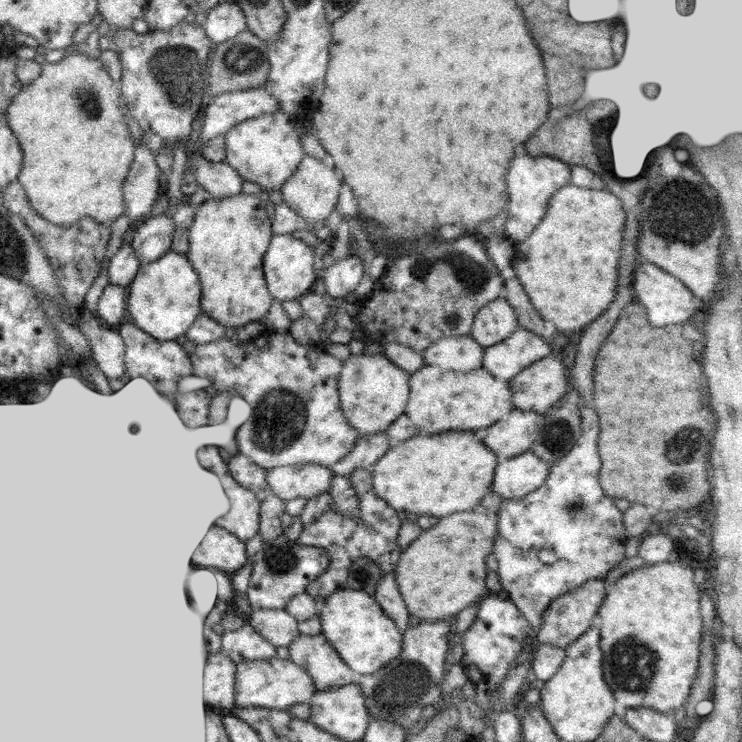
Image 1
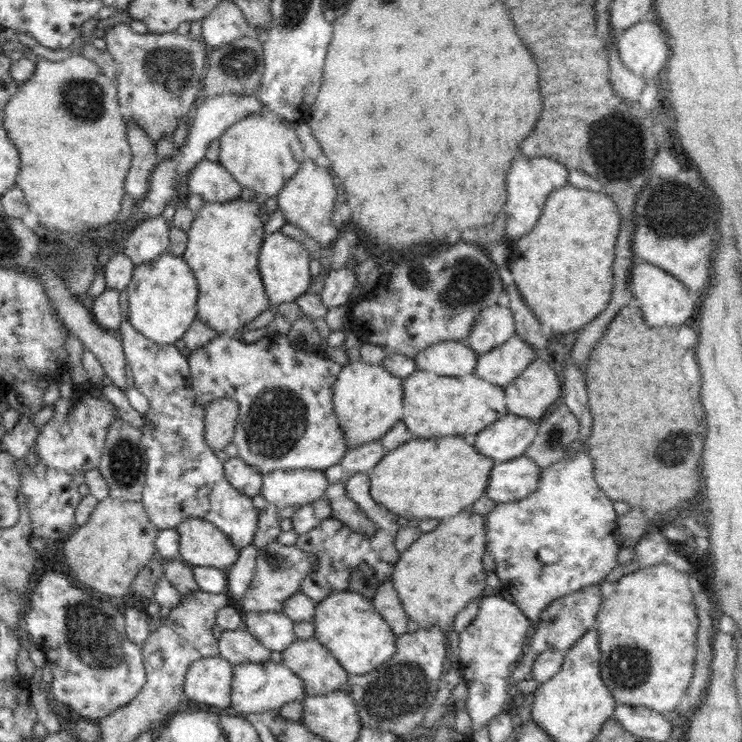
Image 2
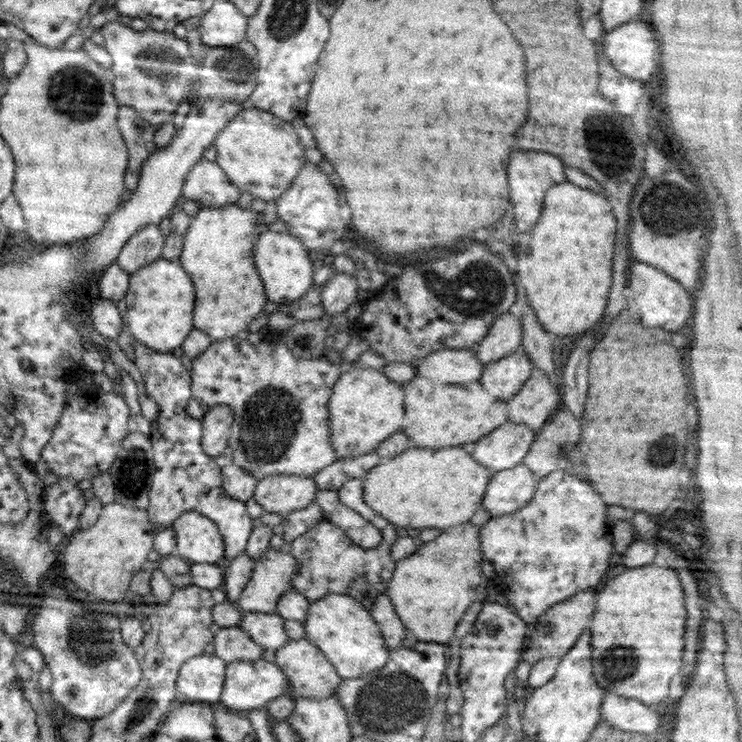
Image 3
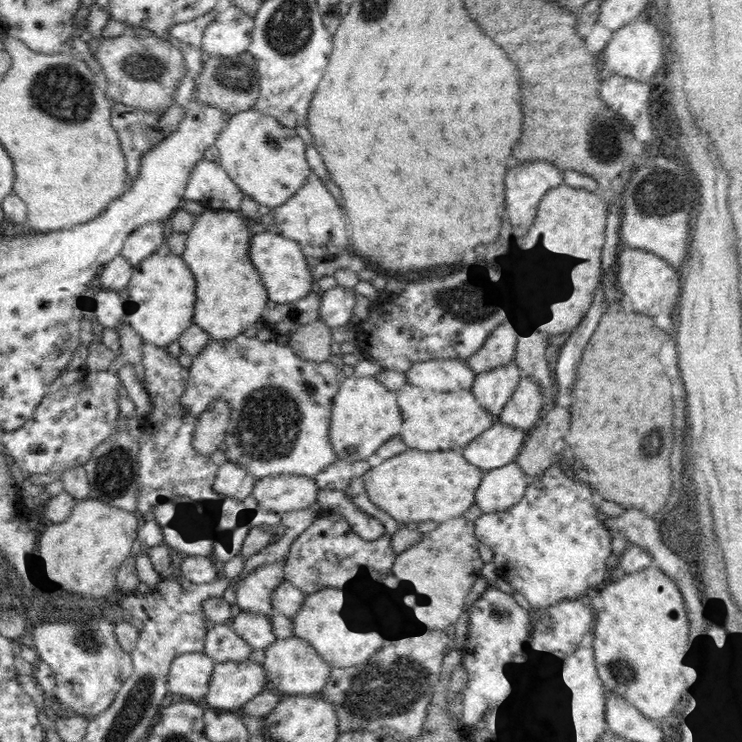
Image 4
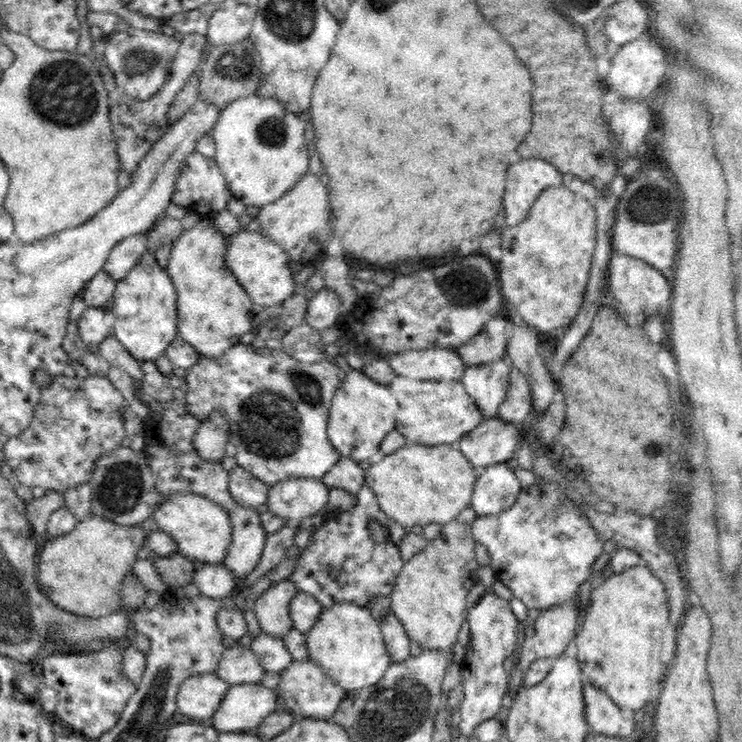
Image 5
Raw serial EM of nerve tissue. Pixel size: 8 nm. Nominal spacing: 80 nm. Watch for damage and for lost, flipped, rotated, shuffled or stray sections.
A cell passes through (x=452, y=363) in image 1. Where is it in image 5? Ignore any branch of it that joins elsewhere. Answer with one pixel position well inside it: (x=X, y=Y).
(x=423, y=365)

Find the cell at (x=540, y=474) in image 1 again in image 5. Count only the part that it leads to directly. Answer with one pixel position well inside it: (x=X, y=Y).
(x=497, y=489)

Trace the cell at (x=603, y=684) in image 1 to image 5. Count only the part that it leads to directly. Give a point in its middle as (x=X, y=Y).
(x=549, y=721)

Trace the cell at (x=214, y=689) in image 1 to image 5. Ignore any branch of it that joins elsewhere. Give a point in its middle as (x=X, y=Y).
(x=198, y=699)

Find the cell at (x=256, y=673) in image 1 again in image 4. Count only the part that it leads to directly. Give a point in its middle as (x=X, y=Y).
(x=232, y=684)

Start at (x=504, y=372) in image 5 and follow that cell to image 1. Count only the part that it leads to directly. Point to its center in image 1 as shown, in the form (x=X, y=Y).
(x=506, y=361)

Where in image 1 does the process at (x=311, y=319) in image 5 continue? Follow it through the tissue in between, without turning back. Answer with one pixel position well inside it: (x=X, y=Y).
(x=340, y=279)

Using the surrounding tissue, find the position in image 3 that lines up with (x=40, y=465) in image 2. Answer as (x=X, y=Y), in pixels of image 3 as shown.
(x=56, y=467)

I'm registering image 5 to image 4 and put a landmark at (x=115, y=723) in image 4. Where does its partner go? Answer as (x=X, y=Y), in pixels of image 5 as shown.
(x=123, y=741)

